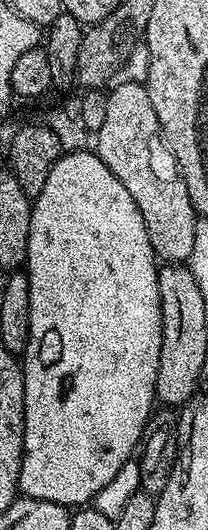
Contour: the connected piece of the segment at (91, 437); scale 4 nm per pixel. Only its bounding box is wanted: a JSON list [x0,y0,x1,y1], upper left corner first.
[18,149,163,509]

